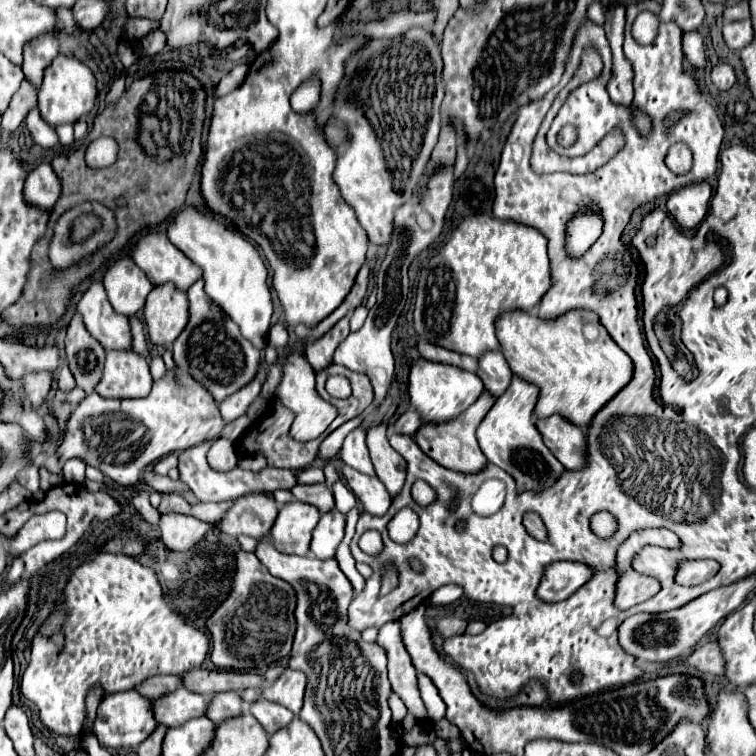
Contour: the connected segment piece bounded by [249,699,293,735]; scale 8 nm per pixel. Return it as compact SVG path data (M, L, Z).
M259 699L257 703L253 703L249 711L255 715L255 719L267 731L267 735L273 735L275 731L283 729L293 719L293 713L289 709L283 709L283 705L275 705L265 699Z

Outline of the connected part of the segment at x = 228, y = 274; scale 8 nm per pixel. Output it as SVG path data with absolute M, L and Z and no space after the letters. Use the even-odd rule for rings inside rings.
M191 207L173 217L167 237L203 269L205 293L239 325L245 339L257 349L263 349L273 315L273 301L267 287L267 267L259 251L238 231L227 229L219 217L201 215Z

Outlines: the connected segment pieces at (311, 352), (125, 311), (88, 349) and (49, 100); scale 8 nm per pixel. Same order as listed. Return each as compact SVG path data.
M345 315L337 325L333 325L321 339L307 345L309 349L305 349L305 357L307 357L309 365L313 367L313 371L325 369L333 361L333 353L335 353L337 345L347 335L349 335L349 315Z
M131 259L115 261L107 269L103 285L113 309L127 317L135 315L145 305L145 299L153 289L147 275Z
M75 315L67 327L65 351L77 387L81 387L85 393L93 393L103 375L105 349L97 339L91 337L81 315Z
M57 55L45 67L37 107L41 111L41 117L49 125L55 127L55 125L61 125L61 123L75 123L81 115L89 113L93 109L93 105L95 105L95 97L97 97L97 85L95 85L95 77L93 77L91 69L87 65L83 65L75 57Z

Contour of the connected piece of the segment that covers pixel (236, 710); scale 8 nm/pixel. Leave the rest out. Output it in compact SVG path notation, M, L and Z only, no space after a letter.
M217 693L217 695L213 695L211 709L207 711L207 717L211 717L211 721L215 721L217 725L227 719L239 717L243 713L241 703L243 703L241 693Z

